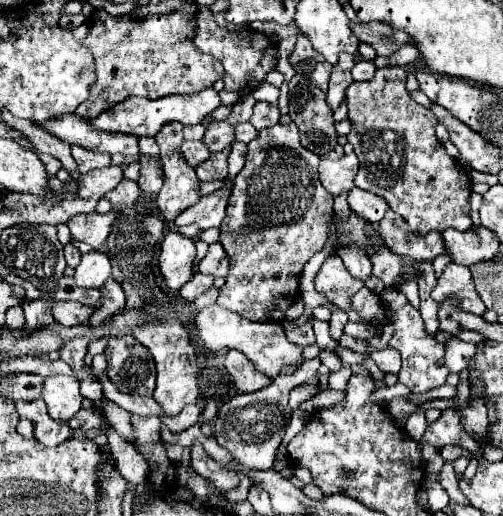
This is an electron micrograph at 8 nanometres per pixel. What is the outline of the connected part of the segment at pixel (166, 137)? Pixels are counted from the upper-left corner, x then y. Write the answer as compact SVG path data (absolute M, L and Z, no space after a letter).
M180 123L164 125L156 135L156 143L160 147L160 161L162 161L162 167L164 167L164 187L156 195L156 205L168 221L174 221L186 207L198 203L200 197L202 197L200 189L198 189L200 181L198 181L194 169L182 157L182 151L180 151L182 141L184 141L184 137L182 137L182 125Z

